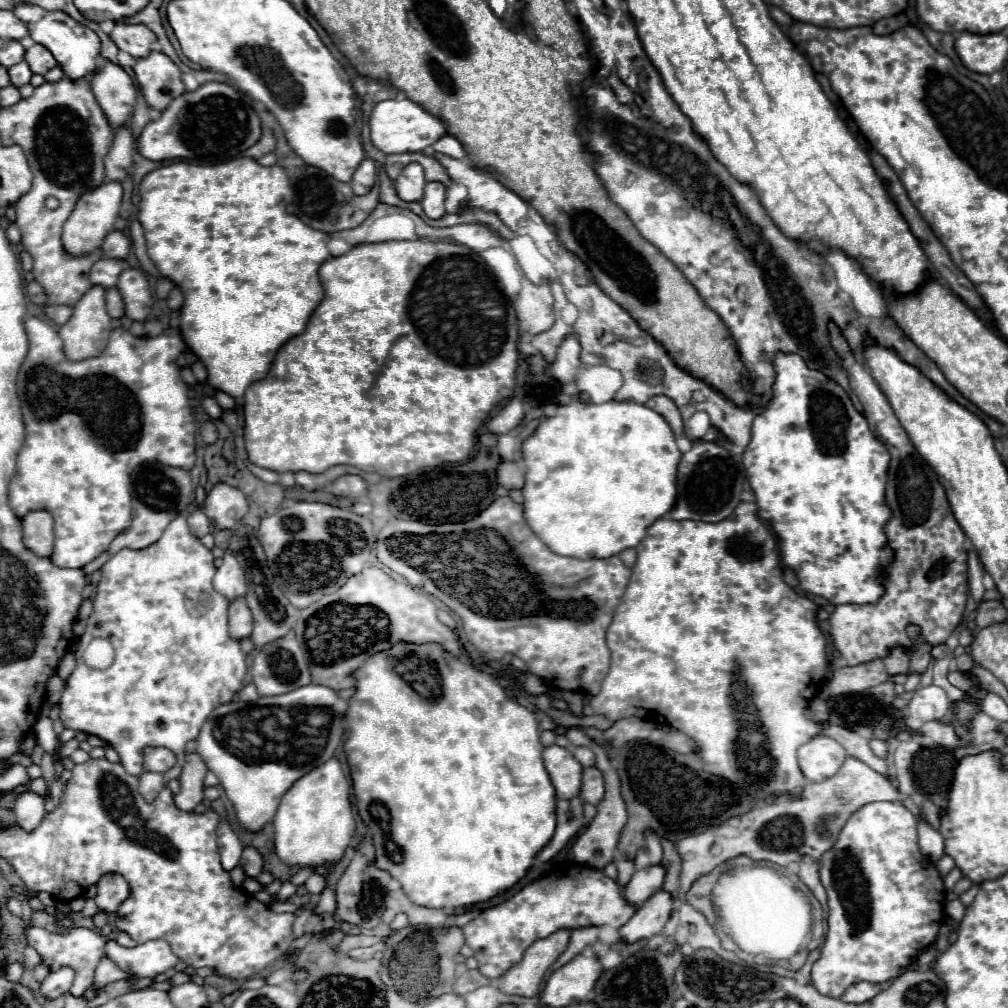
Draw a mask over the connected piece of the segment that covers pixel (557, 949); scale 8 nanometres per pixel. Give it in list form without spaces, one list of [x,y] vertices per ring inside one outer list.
[[[558,929],[552,935],[534,941],[526,949],[522,961],[496,981],[496,987],[512,995],[524,995],[524,997],[536,995],[546,969],[566,951],[568,939],[570,929]]]

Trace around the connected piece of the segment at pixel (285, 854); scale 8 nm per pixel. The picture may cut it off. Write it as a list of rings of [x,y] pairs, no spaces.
[[[330,759],[328,763],[316,767],[316,771],[310,771],[308,775],[298,779],[282,797],[280,807],[274,815],[274,849],[278,859],[286,865],[312,869],[314,873],[320,873],[326,881],[332,873],[332,867],[342,861],[352,841],[352,835],[354,835],[354,815],[350,803],[350,783],[336,759]]]

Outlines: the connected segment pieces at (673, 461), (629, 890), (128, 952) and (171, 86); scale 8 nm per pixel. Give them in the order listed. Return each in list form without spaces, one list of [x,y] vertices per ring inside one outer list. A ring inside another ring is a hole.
[[[572,395],[570,403],[558,405],[558,413],[546,417],[534,435],[522,443],[522,459],[526,463],[526,483],[522,487],[524,519],[556,555],[576,559],[618,555],[628,547],[636,547],[644,539],[646,527],[672,509],[680,457],[672,429],[650,407],[634,401],[596,405]]]
[[[654,865],[642,871],[636,871],[630,879],[630,883],[624,887],[622,895],[630,905],[640,907],[646,899],[650,899],[656,891],[660,891],[664,883],[664,869],[662,865]]]
[[[164,939],[146,941],[132,949],[126,949],[116,941],[108,941],[106,955],[116,961],[122,971],[134,973],[138,977],[156,977],[168,969],[174,969],[178,963],[170,943]]]
[[[150,51],[148,57],[138,59],[136,65],[134,65],[134,75],[136,75],[136,81],[140,85],[140,91],[142,91],[144,99],[146,99],[146,103],[152,109],[162,111],[162,109],[166,109],[170,105],[172,99],[176,99],[178,95],[184,93],[184,83],[180,81],[180,69],[162,51]]]

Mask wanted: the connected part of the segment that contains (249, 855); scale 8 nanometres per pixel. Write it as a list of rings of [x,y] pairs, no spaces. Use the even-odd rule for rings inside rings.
[[[244,849],[242,859],[240,859],[240,865],[242,865],[246,877],[256,879],[260,875],[260,871],[262,871],[262,855],[256,853],[254,849]]]

